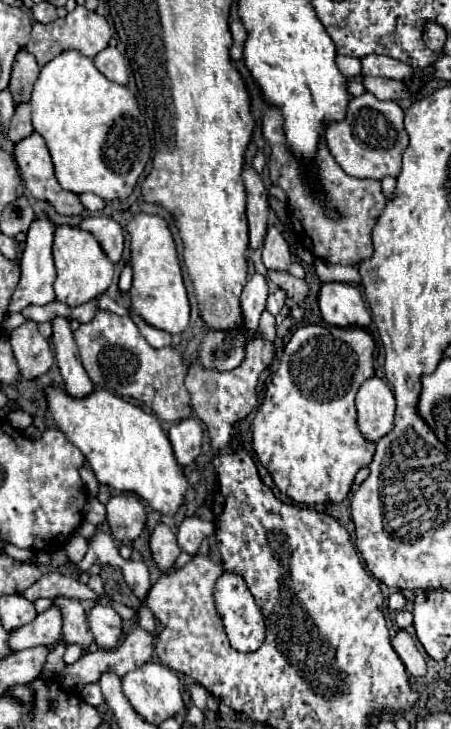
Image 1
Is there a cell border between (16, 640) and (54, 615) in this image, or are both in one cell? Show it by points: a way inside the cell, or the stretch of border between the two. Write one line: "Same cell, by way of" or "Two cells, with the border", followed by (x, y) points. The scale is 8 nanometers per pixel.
Same cell, by way of (34, 640), (42, 629)

